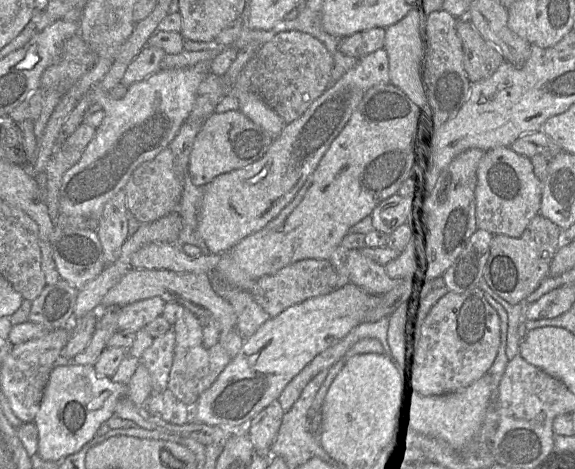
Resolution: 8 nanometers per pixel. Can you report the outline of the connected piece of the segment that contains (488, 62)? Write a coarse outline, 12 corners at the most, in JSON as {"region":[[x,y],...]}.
{"region":[[458,18],[464,66],[474,83],[507,61],[468,18]]}

